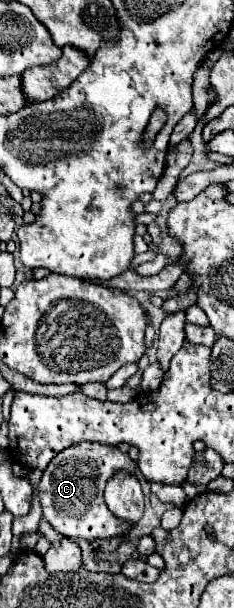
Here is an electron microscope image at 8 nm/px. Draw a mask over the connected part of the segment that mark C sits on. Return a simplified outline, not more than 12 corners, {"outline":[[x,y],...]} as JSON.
{"outline":[[76,443],[48,463],[38,499],[66,537],[108,539],[104,485],[136,471],[128,453]]}

